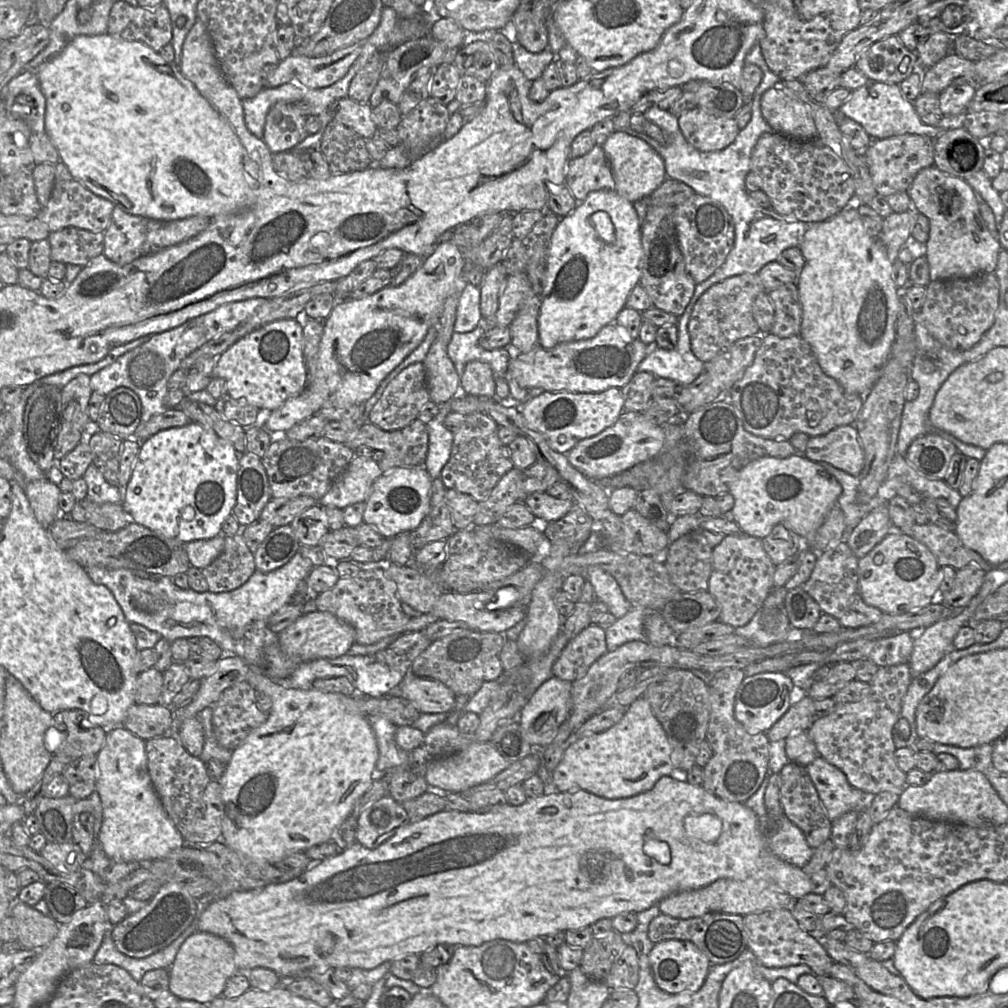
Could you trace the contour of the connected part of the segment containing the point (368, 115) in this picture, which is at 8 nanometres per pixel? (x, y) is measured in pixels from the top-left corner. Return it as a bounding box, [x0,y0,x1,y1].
[334,96,378,139]

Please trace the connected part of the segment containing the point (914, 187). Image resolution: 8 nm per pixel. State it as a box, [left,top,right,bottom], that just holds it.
[907,165,1002,281]

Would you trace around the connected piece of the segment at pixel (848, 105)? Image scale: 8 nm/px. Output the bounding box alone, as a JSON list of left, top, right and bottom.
[836,82,950,140]

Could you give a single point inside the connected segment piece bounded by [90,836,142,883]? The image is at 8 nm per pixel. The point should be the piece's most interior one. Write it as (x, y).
(109, 870)

